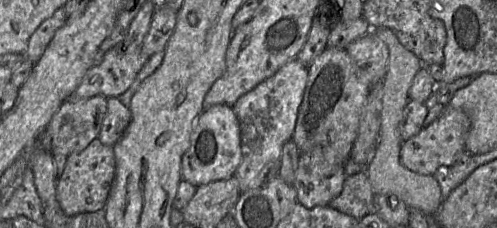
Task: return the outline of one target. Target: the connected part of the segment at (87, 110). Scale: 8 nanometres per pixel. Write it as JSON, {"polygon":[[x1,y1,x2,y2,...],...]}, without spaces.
{"polygon":[[102,95,66,99,46,128,50,134,51,153,69,156,84,150,96,139,107,113,107,100]]}

